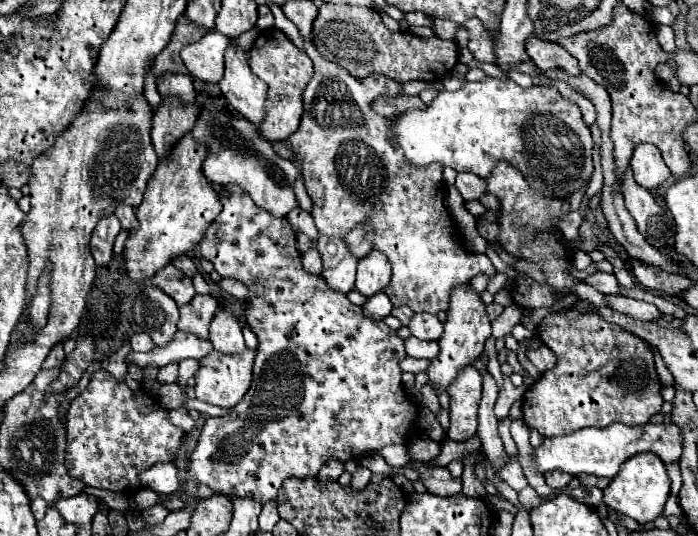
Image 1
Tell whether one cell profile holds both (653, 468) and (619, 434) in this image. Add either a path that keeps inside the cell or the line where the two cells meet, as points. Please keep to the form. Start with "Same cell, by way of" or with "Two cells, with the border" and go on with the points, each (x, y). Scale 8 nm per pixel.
Two cells, with the border (611, 480), (616, 476), (620, 467), (630, 457), (638, 453), (654, 453), (667, 466)

